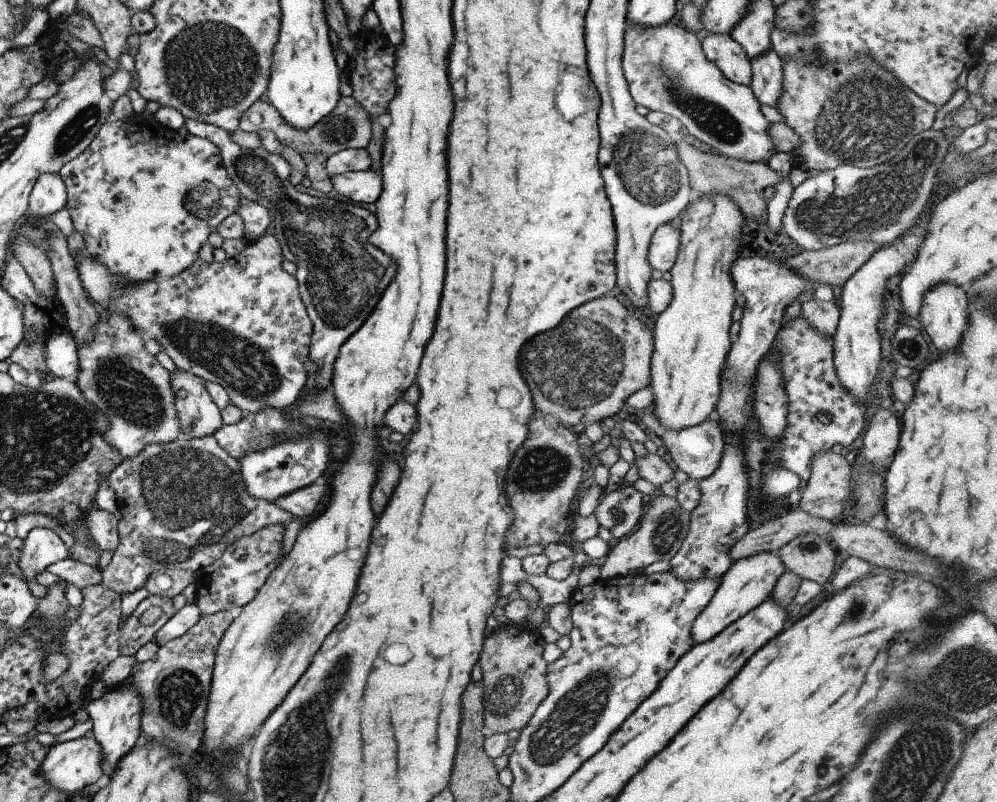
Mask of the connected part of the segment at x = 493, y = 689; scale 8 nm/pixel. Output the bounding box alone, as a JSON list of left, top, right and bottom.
[478,623,547,733]

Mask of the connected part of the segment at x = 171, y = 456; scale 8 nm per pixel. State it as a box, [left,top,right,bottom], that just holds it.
[100,436,294,594]

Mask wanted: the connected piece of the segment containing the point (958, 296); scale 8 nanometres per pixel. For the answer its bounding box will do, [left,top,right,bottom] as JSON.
[916,282,969,352]

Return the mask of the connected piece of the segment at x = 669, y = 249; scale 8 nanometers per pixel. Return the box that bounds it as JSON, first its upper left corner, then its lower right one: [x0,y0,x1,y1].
[647,222,680,273]

